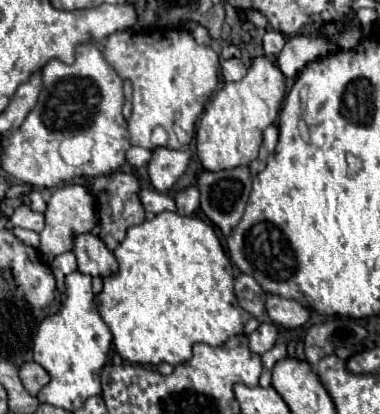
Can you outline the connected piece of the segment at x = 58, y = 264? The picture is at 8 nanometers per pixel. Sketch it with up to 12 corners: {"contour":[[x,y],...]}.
{"contour":[[63,253],[51,263],[56,288],[65,292],[65,277],[77,269],[75,255]]}

